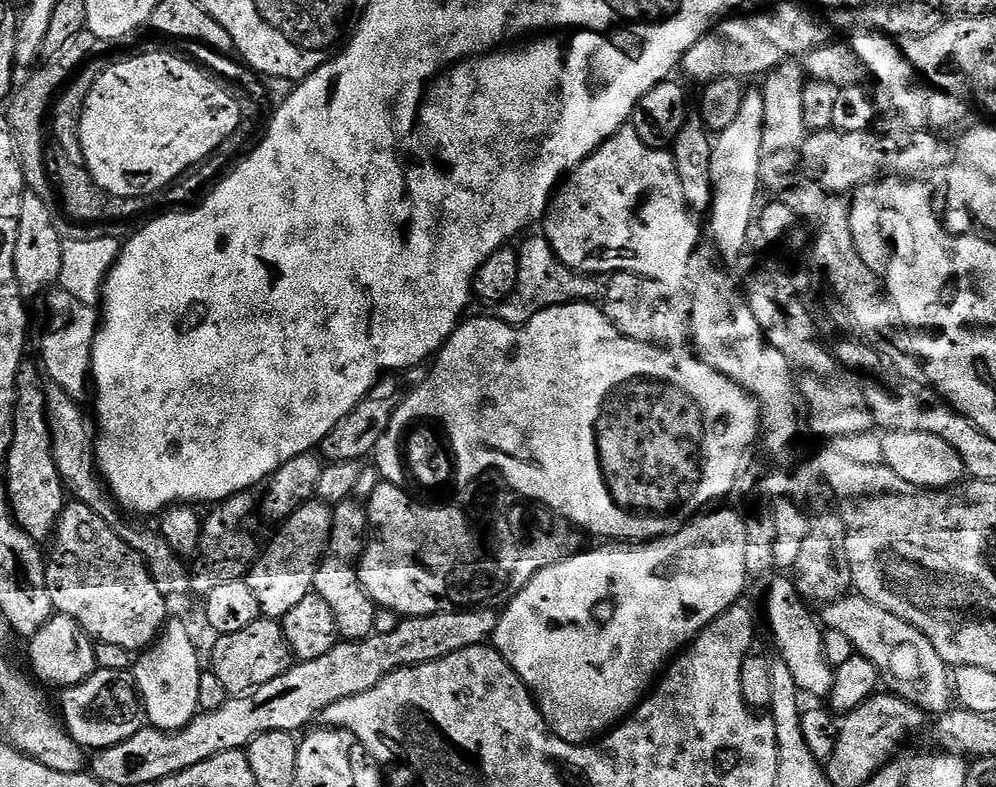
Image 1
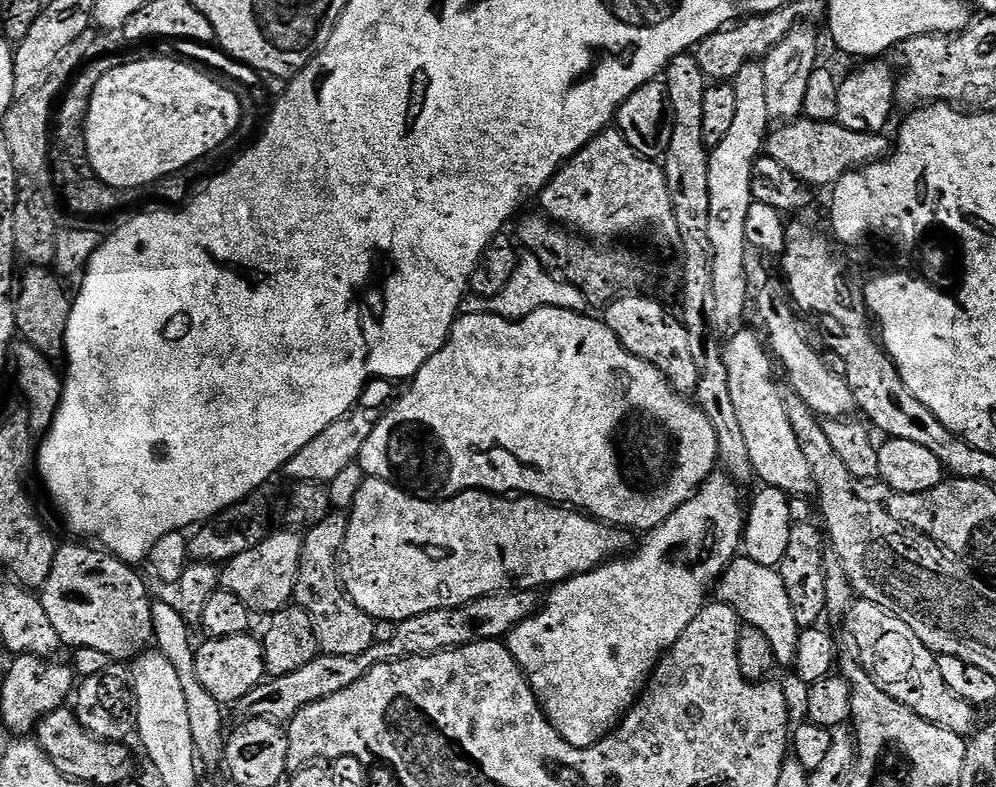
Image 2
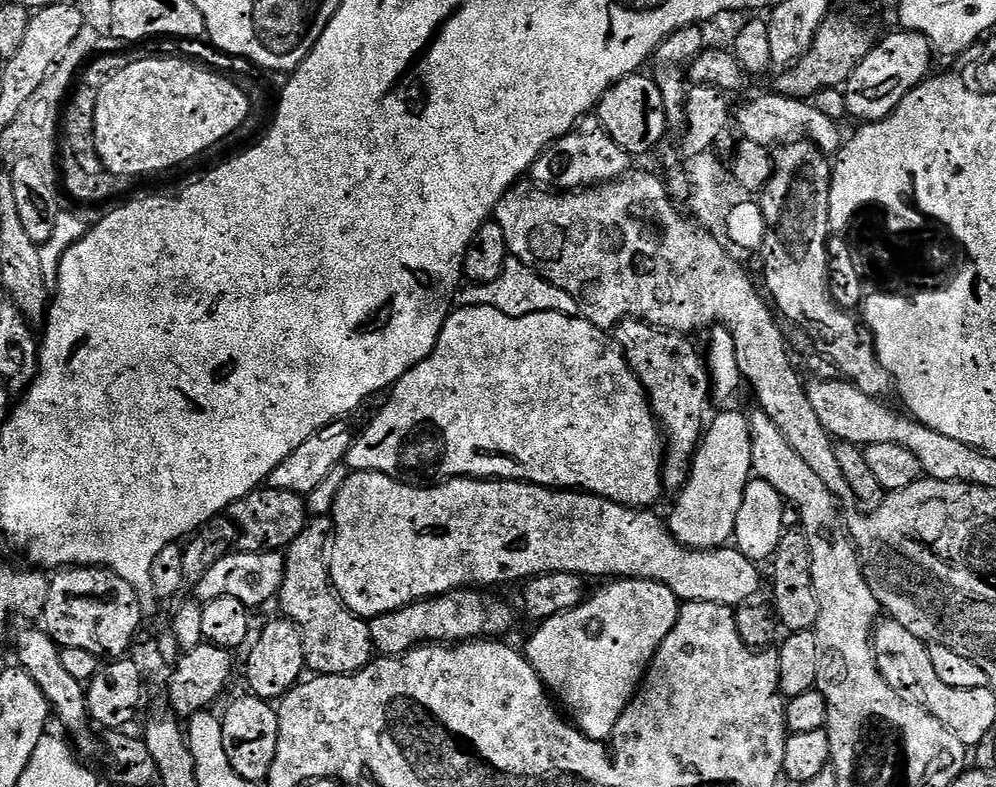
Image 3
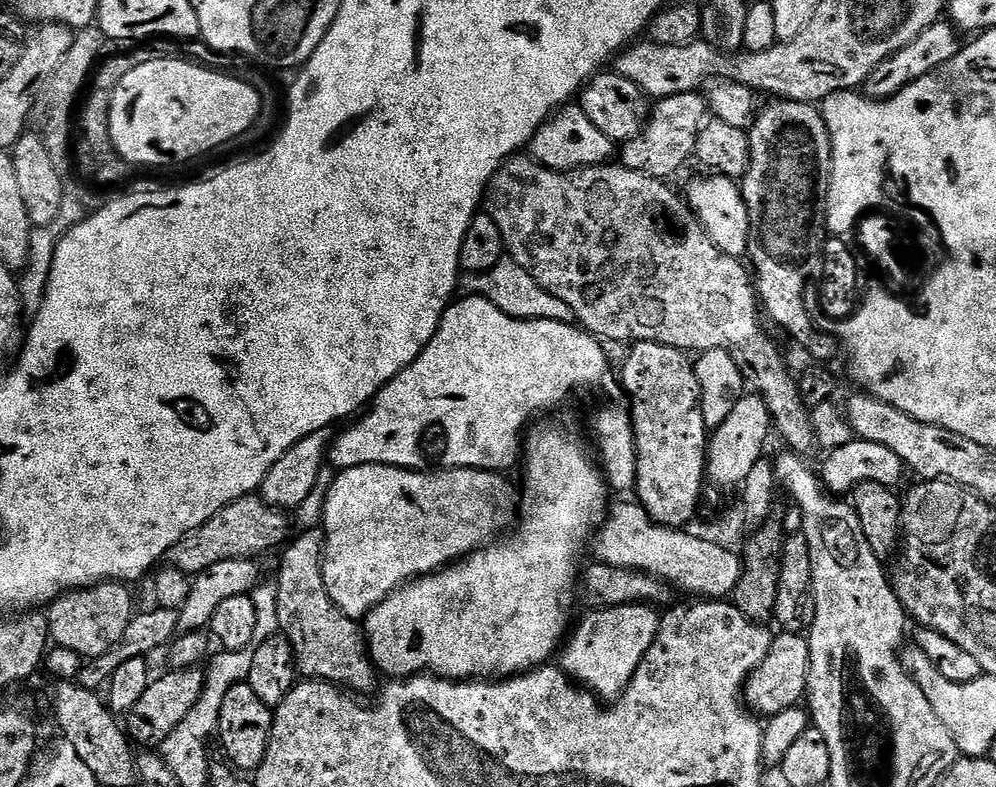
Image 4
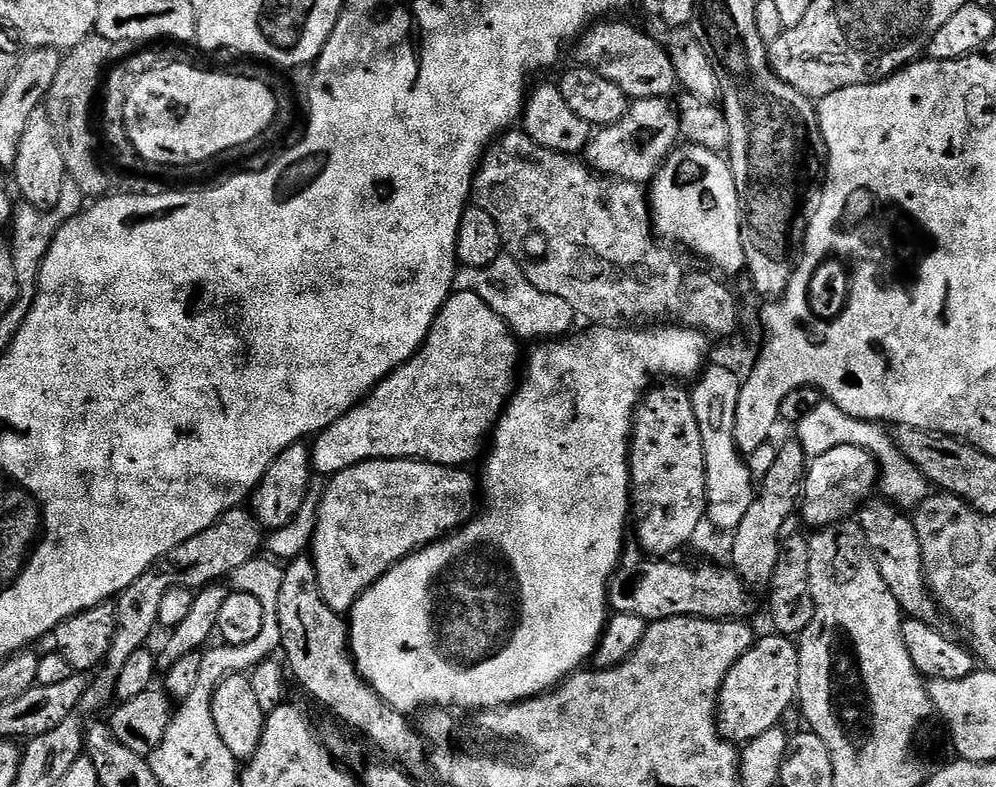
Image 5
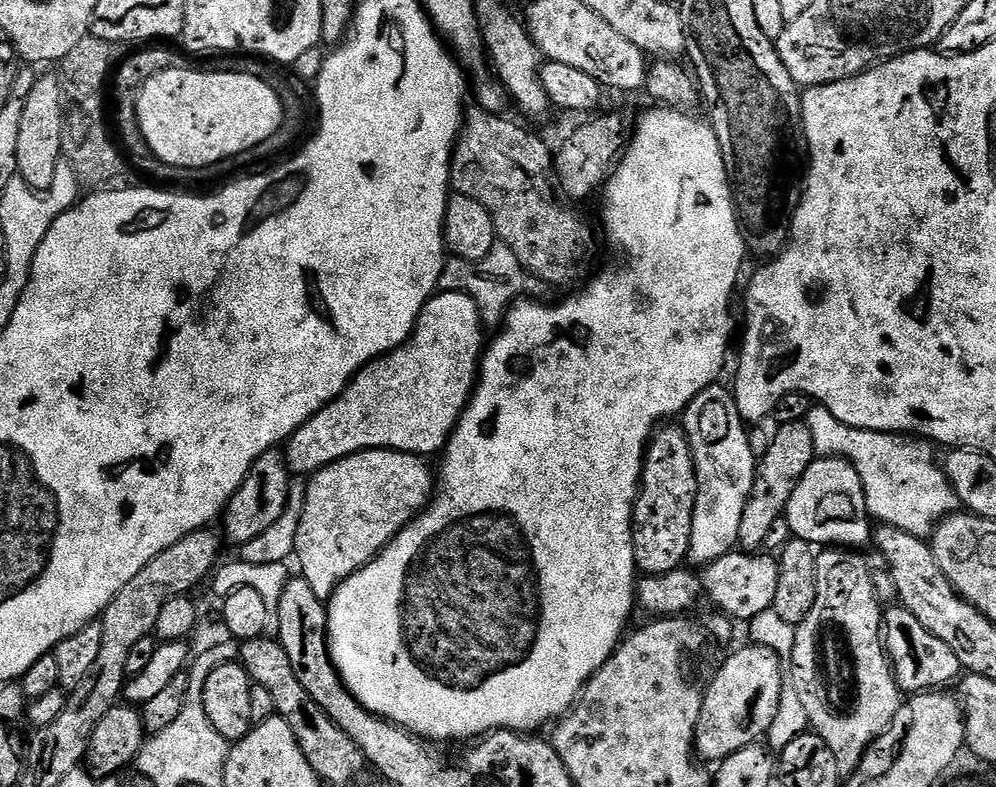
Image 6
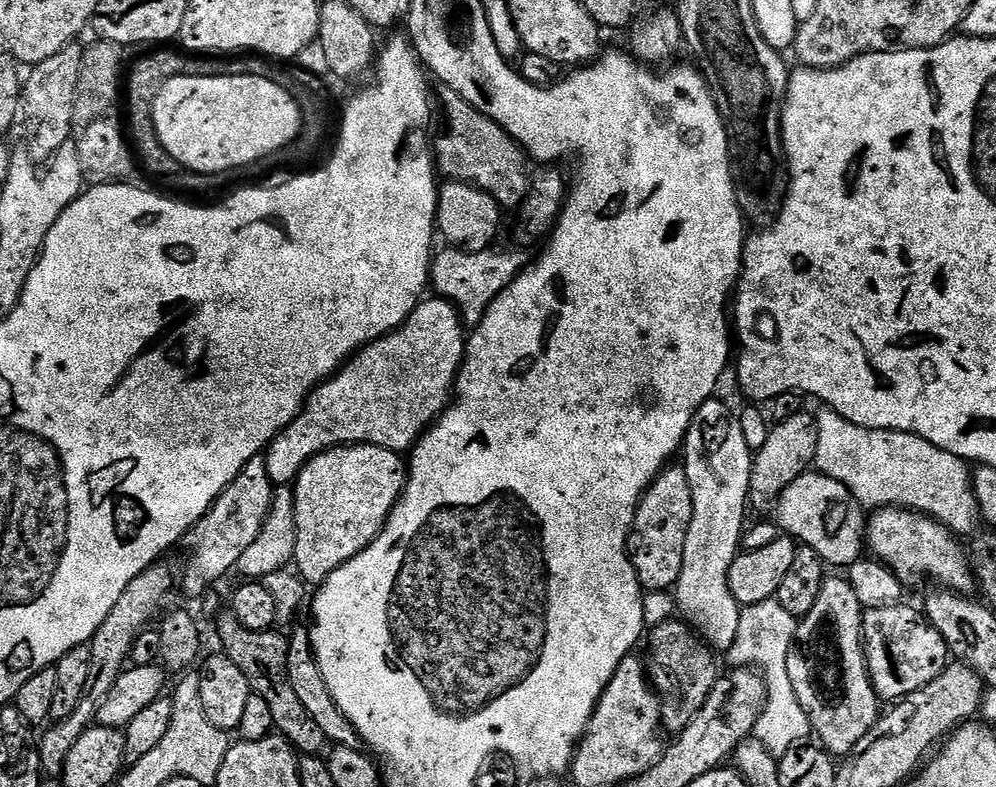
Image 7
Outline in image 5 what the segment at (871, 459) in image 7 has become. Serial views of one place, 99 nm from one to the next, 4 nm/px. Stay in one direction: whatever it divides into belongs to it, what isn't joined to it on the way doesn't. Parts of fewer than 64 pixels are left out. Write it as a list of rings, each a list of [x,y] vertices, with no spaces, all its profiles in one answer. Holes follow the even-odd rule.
[[[823,399],[803,416],[798,424],[796,439],[810,458],[821,456],[837,446],[852,445],[865,449],[877,459],[878,488],[883,492],[881,495],[901,509],[915,509],[929,495],[930,485],[921,471],[905,457],[893,435],[886,431],[881,423],[850,418],[832,402]]]

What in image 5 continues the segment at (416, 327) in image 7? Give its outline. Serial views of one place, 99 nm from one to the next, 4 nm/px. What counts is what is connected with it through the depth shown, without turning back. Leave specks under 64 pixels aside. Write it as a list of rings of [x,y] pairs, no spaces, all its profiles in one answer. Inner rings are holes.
[[[455,292],[448,297],[448,300],[438,310],[438,314],[434,318],[434,322],[430,326],[428,336],[424,339],[424,343],[411,358],[409,358],[401,368],[395,368],[384,380],[381,380],[359,404],[353,404],[352,408],[342,418],[338,418],[330,426],[326,426],[321,432],[316,433],[310,444],[312,454],[312,470],[317,477],[331,478],[339,474],[342,470],[346,470],[355,464],[361,464],[367,460],[425,460],[431,464],[445,464],[451,468],[457,466],[468,466],[468,463],[481,455],[482,449],[485,447],[486,441],[491,437],[492,430],[496,426],[497,420],[504,413],[504,407],[508,404],[510,393],[514,388],[514,380],[512,384],[512,375],[517,375],[518,364],[516,368],[516,344],[517,337],[512,334],[508,324],[499,317],[478,296],[472,292]]]

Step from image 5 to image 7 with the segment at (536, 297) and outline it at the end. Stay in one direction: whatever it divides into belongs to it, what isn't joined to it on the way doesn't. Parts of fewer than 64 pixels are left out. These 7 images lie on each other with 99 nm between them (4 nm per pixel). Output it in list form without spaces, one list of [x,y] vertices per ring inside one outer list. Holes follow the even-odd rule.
[[[455,246],[445,249],[433,257],[430,282],[439,297],[448,299],[458,307],[463,323],[470,328],[480,324],[497,296],[516,280],[530,262],[530,257],[525,253],[527,251],[522,248],[516,248],[514,252],[496,252],[494,248],[468,252]]]

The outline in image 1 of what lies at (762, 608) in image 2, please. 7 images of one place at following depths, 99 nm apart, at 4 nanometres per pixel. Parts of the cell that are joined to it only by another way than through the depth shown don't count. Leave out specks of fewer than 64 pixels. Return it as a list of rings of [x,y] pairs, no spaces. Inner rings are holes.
[[[772,588],[768,592],[768,620],[772,623],[772,636],[776,639],[779,659],[790,666],[794,682],[798,682],[801,693],[827,697],[832,690],[834,668],[828,664],[823,652],[822,628],[817,617],[804,610],[805,603],[795,588]]]

